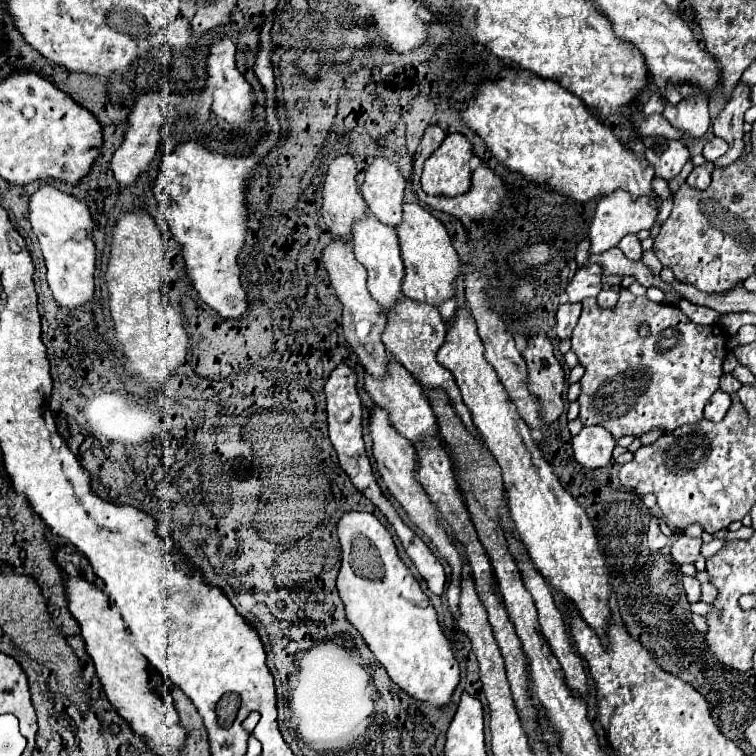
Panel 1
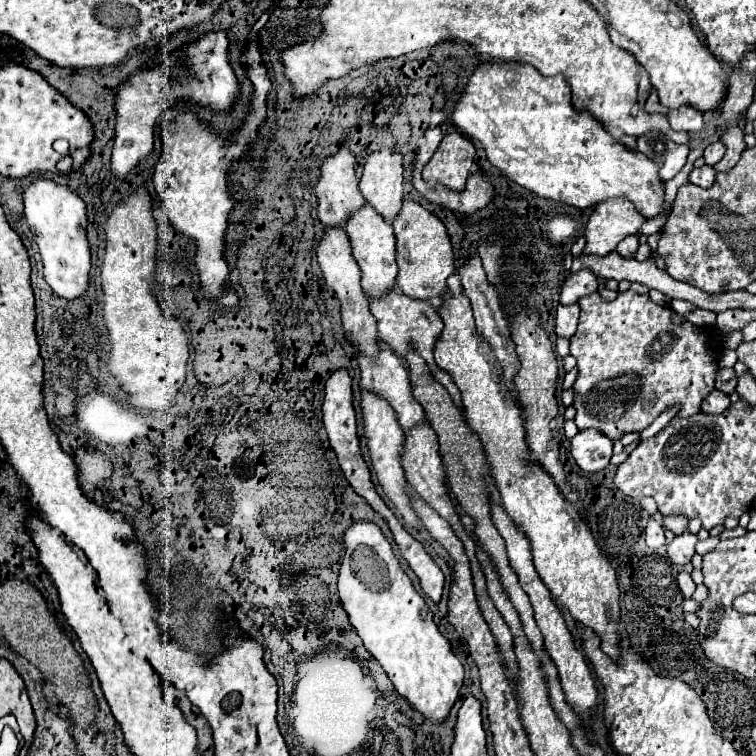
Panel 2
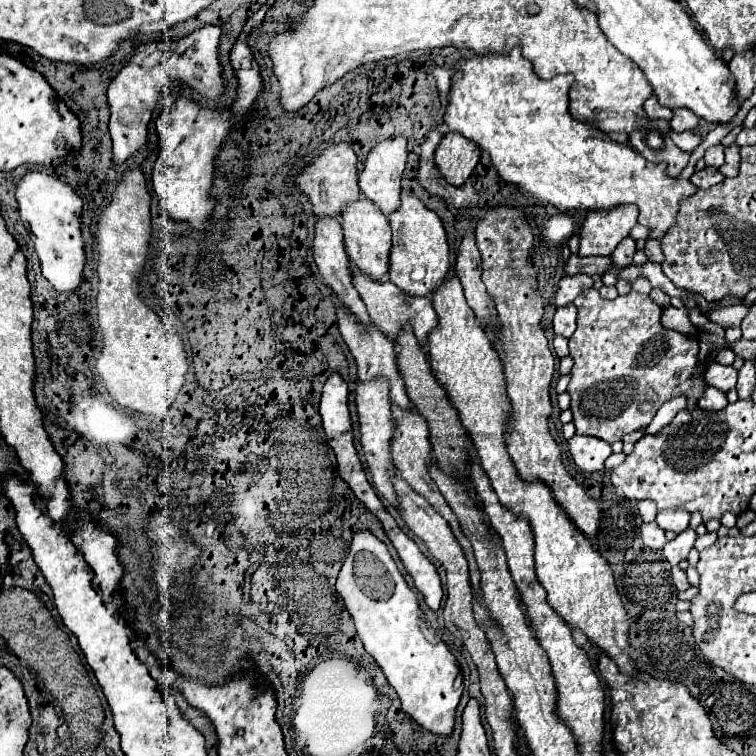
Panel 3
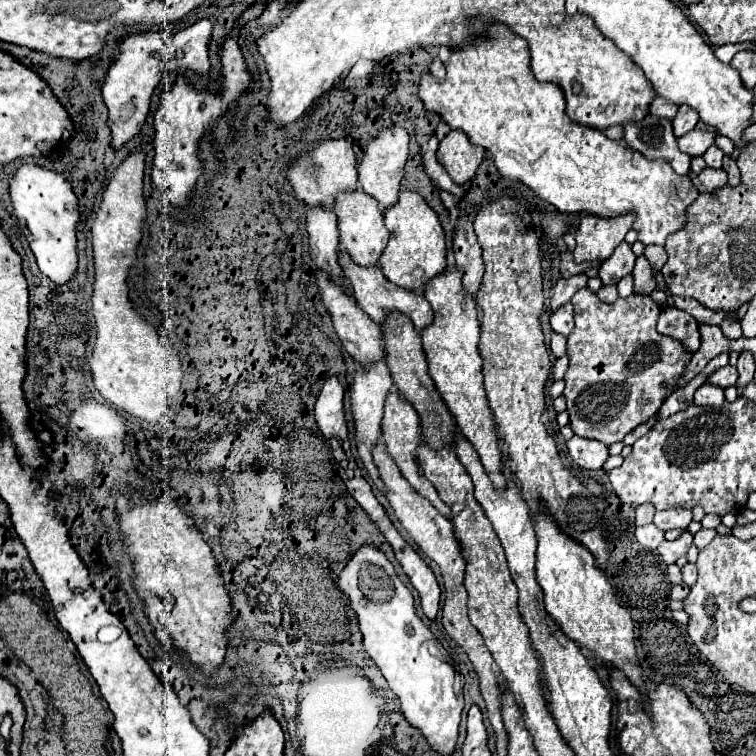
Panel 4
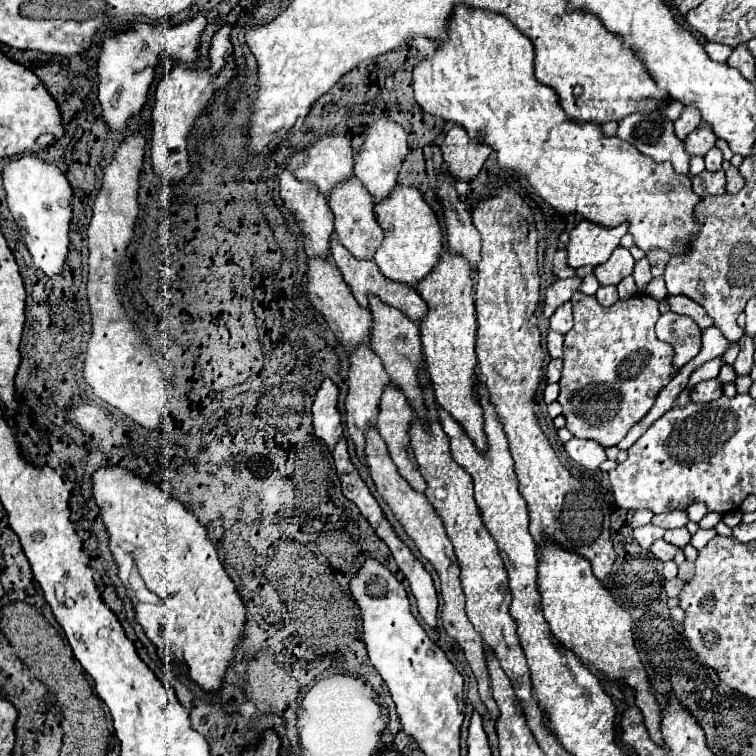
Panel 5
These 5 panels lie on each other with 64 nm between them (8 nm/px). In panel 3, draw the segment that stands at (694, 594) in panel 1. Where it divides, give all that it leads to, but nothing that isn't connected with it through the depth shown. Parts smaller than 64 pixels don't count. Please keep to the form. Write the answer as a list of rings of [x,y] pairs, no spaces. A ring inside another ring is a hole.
[[[678,566],[672,568],[672,578],[674,578],[674,584],[676,584],[676,588],[678,588],[680,592],[684,592],[684,590],[690,588],[690,582],[688,582],[688,578],[686,578],[686,572],[680,570]]]

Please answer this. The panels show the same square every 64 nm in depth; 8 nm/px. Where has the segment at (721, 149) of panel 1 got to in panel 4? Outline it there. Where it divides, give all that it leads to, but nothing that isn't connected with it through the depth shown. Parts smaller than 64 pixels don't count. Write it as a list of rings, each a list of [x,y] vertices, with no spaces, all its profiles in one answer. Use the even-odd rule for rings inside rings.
[[[714,144],[714,146],[710,146],[708,150],[706,150],[706,154],[704,154],[704,160],[706,160],[706,164],[710,166],[710,168],[722,168],[722,158],[724,158],[724,152]]]

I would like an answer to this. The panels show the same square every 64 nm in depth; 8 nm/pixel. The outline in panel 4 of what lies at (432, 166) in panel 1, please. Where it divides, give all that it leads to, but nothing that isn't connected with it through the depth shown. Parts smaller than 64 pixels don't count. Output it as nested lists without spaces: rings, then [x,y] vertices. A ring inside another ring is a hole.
[[[450,130],[440,142],[436,158],[456,184],[464,184],[476,174],[484,158],[484,148],[472,146],[464,132]]]

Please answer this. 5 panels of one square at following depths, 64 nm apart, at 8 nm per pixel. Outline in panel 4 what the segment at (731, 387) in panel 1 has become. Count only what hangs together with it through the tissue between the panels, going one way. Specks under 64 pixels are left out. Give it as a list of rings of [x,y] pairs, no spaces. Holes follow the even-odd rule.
[[[732,366],[718,368],[718,370],[714,370],[714,372],[706,378],[708,384],[716,384],[716,386],[720,386],[720,388],[734,386],[736,380],[738,380],[738,372],[736,372],[736,368],[732,368]]]

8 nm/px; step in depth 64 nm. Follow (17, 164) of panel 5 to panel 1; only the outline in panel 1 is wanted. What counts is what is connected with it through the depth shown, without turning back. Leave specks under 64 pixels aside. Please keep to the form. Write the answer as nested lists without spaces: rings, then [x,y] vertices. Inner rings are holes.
[[[44,186],[30,196],[30,224],[40,242],[46,262],[46,280],[54,300],[68,308],[80,308],[94,298],[94,272],[96,272],[96,246],[92,240],[94,222],[90,210],[70,194],[54,186]]]

